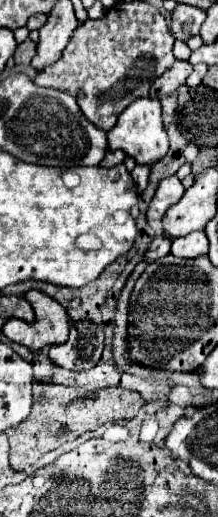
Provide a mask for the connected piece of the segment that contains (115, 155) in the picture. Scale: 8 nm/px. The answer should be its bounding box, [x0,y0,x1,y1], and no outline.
[100,150,124,168]

